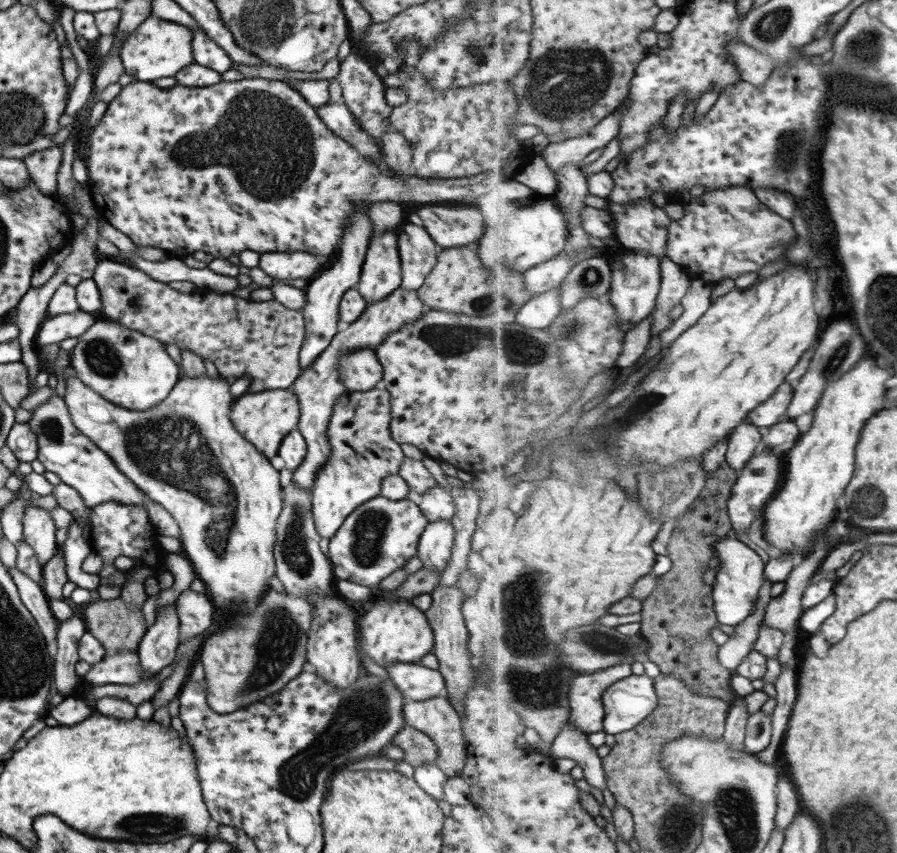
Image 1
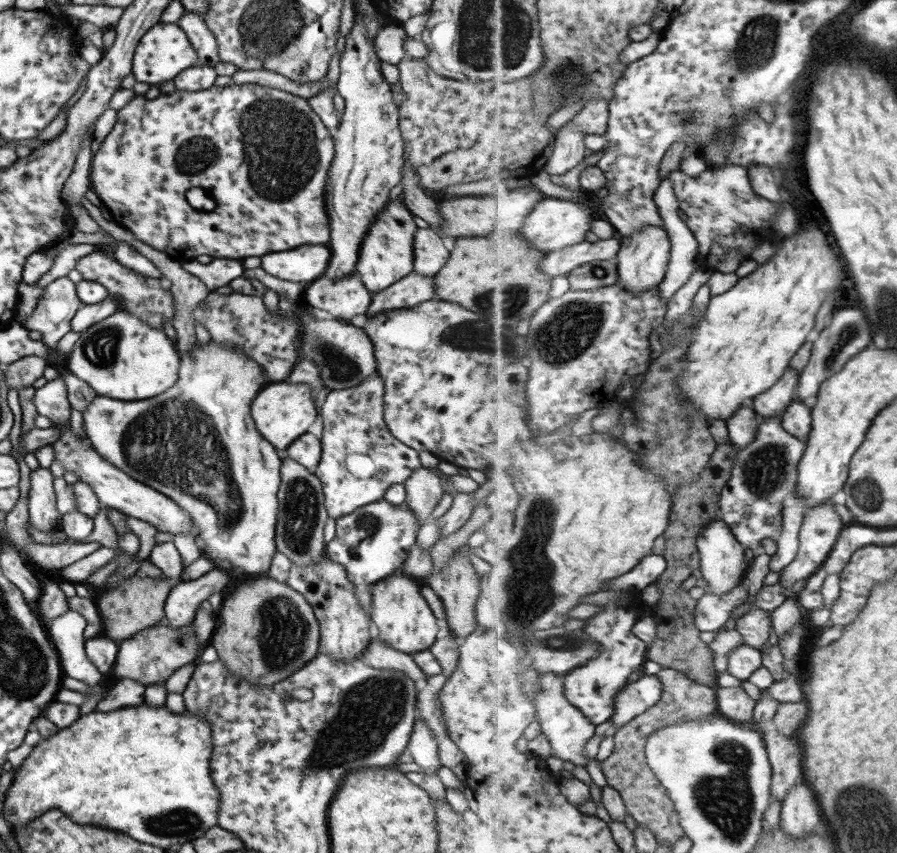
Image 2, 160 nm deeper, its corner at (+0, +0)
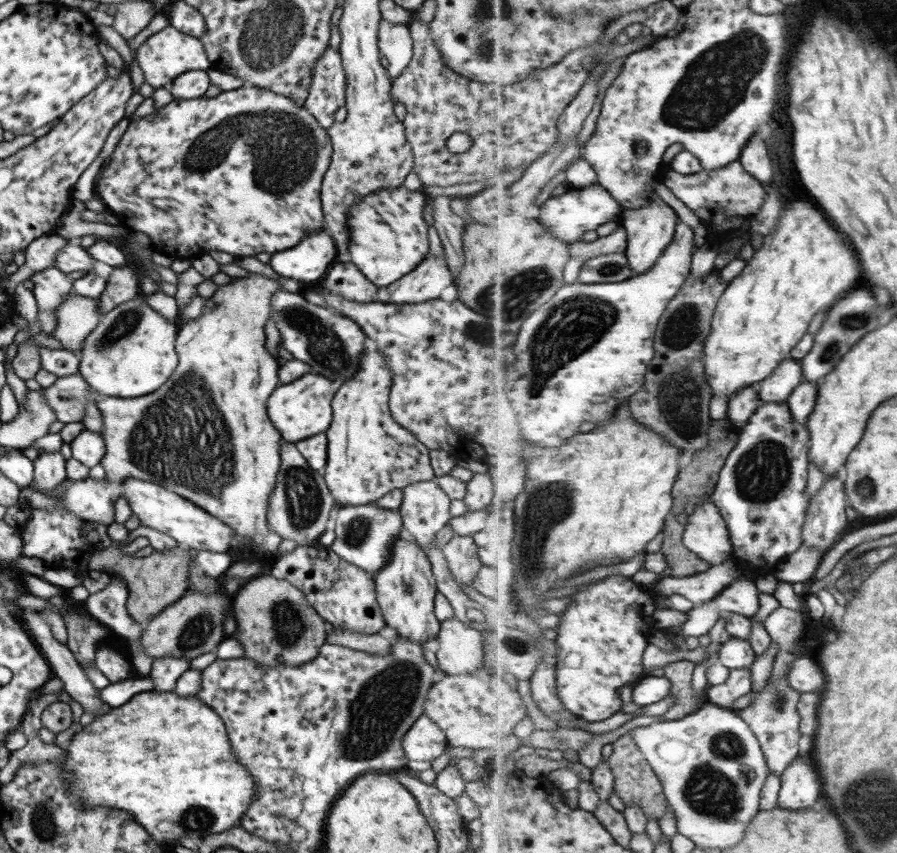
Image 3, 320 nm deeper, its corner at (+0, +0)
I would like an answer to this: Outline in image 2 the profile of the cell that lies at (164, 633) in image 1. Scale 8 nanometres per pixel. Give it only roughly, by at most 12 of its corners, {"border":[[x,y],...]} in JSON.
{"border":[[214,568],[172,586],[163,625],[179,630],[194,620],[203,600],[229,582]]}

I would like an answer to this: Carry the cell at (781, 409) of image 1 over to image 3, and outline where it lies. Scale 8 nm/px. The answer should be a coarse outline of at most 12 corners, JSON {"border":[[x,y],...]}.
{"border":[[801,361],[781,362],[758,386],[763,402],[785,402],[803,379]]}

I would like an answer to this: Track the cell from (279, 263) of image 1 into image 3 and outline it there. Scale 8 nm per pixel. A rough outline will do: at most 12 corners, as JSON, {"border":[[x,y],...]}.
{"border":[[323,230],[273,254],[278,276],[318,283],[335,258]]}

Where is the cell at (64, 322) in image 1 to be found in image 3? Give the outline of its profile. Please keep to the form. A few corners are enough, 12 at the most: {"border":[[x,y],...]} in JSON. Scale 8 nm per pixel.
{"border":[[113,267],[96,298],[101,314],[140,294],[137,272]]}

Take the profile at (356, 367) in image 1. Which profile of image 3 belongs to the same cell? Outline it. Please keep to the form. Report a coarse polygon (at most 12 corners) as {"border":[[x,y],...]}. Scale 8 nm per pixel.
{"border":[[278,290],[270,319],[310,372],[344,382],[369,343],[358,324]]}

